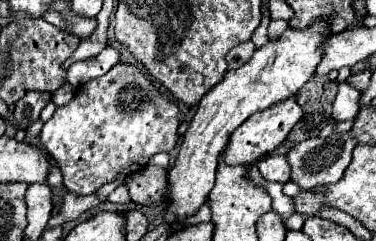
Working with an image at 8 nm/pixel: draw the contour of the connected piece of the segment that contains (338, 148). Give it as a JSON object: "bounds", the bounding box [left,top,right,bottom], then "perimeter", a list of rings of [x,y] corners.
{"bounds":[286,133,356,189],"perimeter":[[[332,133],[326,139],[316,137],[316,139],[306,139],[306,141],[298,143],[286,155],[288,163],[292,167],[292,181],[298,183],[302,189],[312,189],[320,183],[338,183],[338,179],[342,179],[346,167],[350,165],[354,147],[356,147],[356,139],[352,137],[352,133],[342,133],[342,135]]]}

